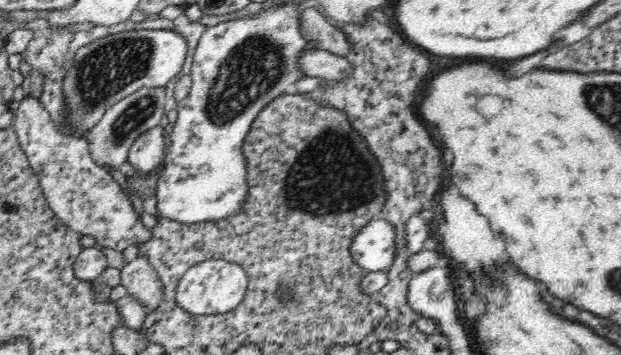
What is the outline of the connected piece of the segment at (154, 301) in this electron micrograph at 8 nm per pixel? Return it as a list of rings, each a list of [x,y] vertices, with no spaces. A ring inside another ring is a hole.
[[[136,257],[120,270],[120,284],[126,289],[126,294],[140,301],[150,312],[157,309],[164,298],[164,285],[157,272],[148,263],[146,257]]]

